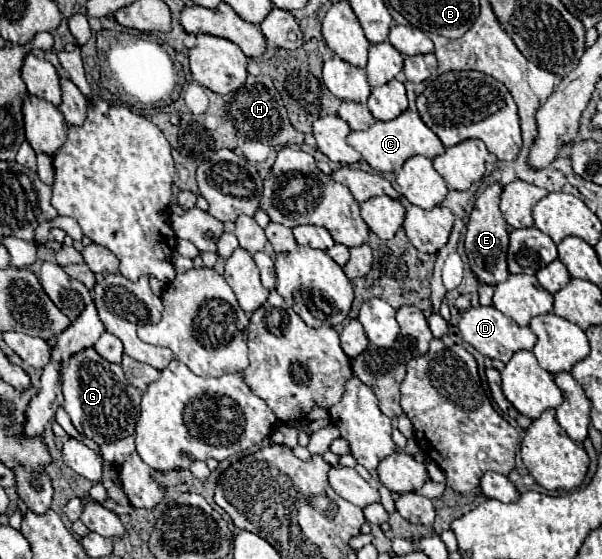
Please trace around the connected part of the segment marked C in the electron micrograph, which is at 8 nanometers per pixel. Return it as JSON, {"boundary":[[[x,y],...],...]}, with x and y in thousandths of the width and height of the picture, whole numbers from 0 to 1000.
{"boundary":[[[671,199],[668,206],[661,206],[651,216],[625,216],[621,224],[615,224],[608,234],[581,234],[581,242],[575,245],[575,252],[601,277],[601,284],[631,309],[654,309],[668,299],[668,292],[674,284],[681,284],[684,277],[704,277],[711,284],[721,284],[724,277],[738,274],[738,259],[734,252],[701,220],[698,206],[691,199]]]}

